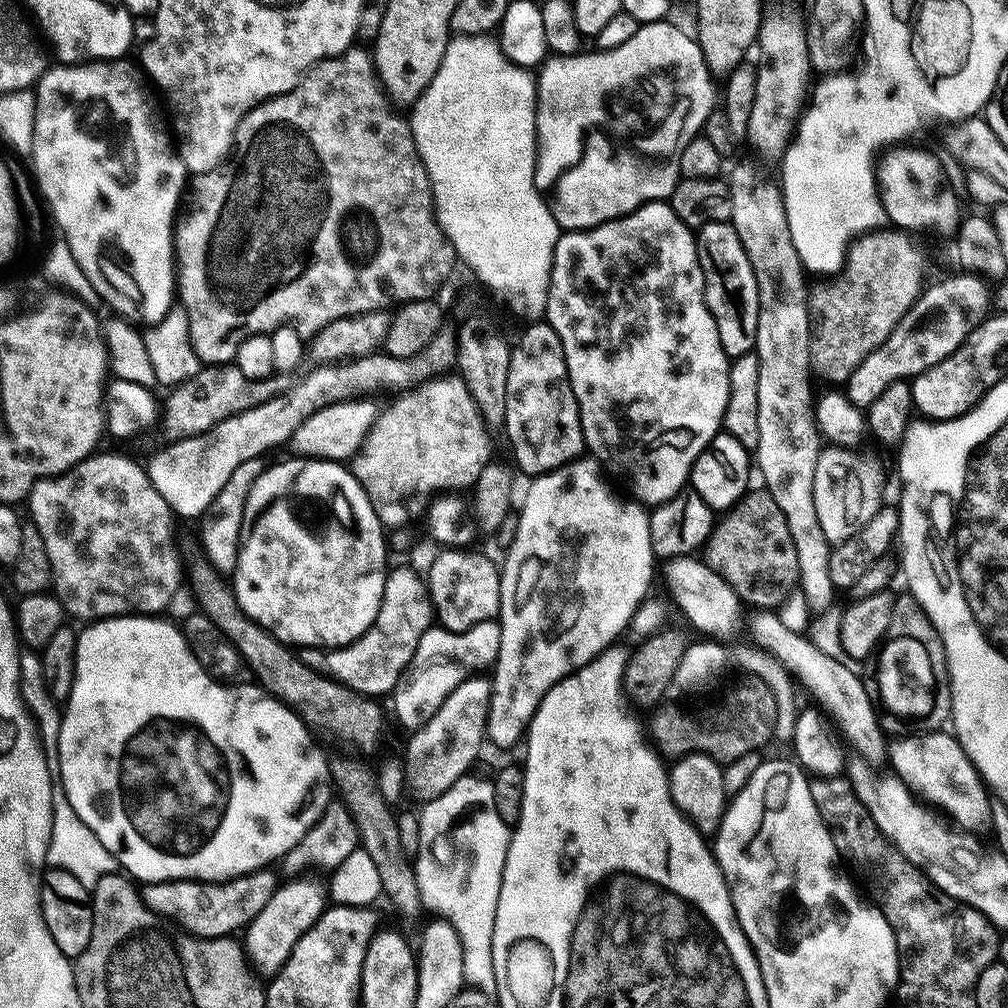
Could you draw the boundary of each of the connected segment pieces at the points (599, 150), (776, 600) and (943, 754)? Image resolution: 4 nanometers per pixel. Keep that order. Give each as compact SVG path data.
M641 23L634 38L626 38L626 42L613 48L591 50L592 52L584 50L574 56L552 54L543 61L542 67L539 69L539 71L541 70L540 76L538 72L536 86L536 173L534 182L536 191L546 194L554 218L561 229L597 228L600 224L605 224L607 220L617 220L620 216L627 216L629 212L633 212L644 204L667 201L670 196L668 160L679 161L680 152L686 150L686 146L690 146L694 137L701 135L708 115L717 107L718 90L716 94L716 90L712 86L714 77L706 66L699 44L689 33L687 36L682 29L666 23Z
M749 490L737 504L723 513L712 525L712 533L702 549L702 559L720 575L736 592L737 597L748 604L757 604L760 610L776 610L779 604L797 587L798 550L794 550L794 538L790 538L790 526L786 526L786 514L767 490Z
M947 731L927 734L910 734L904 740L892 740L890 744L890 764L896 767L908 792L918 794L921 801L929 800L936 808L941 808L957 829L968 834L979 833L979 828L988 828L992 819L993 805L988 804L990 792L982 783L979 772L972 765L972 759L964 753L955 735Z

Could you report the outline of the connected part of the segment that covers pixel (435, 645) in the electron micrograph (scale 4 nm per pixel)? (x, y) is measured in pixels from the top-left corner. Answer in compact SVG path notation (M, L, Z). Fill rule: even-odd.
M487 620L464 632L450 632L443 626L429 628L416 647L406 679L395 689L396 714L408 730L421 728L442 702L463 680L471 680L483 668L493 667L500 646L499 623Z

